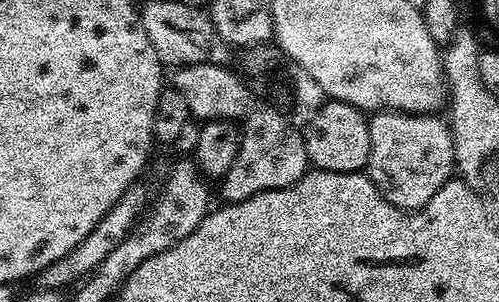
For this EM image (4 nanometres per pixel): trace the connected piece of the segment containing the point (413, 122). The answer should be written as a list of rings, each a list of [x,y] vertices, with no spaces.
[[[398,110],[373,113],[368,120],[370,156],[366,173],[390,204],[405,212],[420,210],[453,177],[456,169],[452,131],[443,117],[401,114]]]

